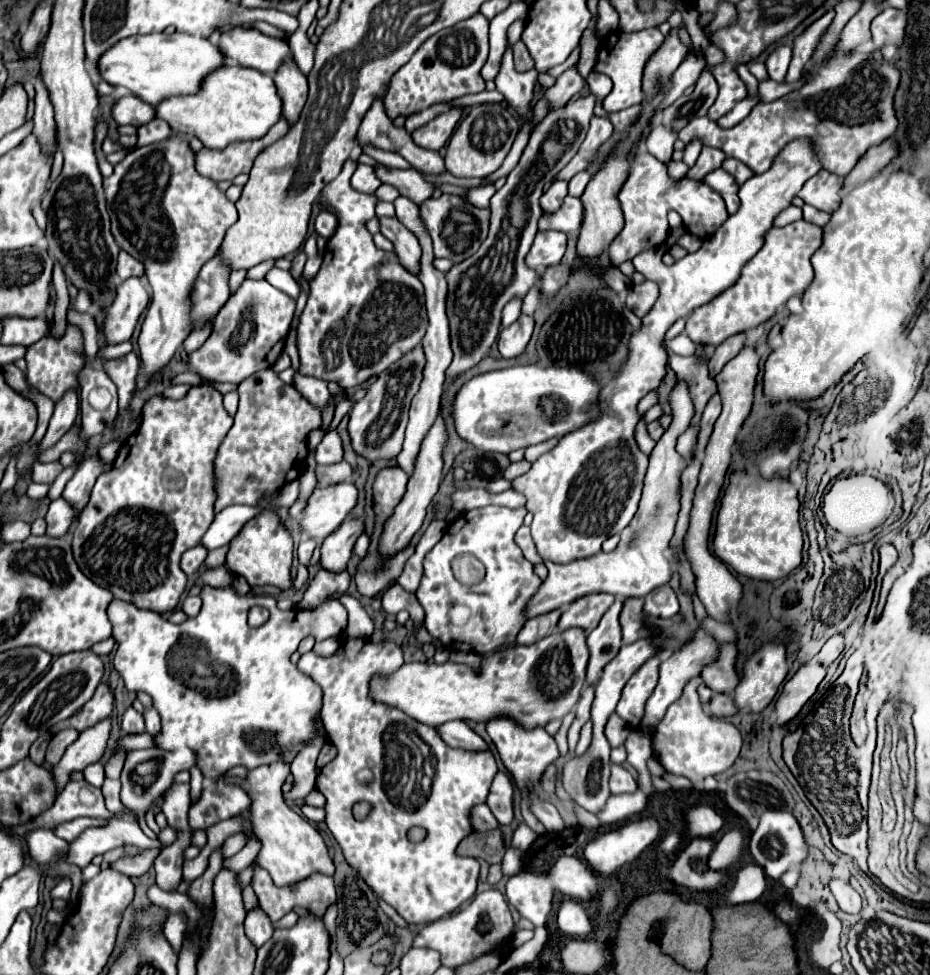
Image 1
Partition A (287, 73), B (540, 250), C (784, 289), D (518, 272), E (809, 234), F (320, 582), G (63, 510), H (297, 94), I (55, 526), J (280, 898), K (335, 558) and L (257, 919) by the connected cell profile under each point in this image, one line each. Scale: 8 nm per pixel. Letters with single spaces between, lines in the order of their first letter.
A H
B
C E
D
F
G I
J
K
L

